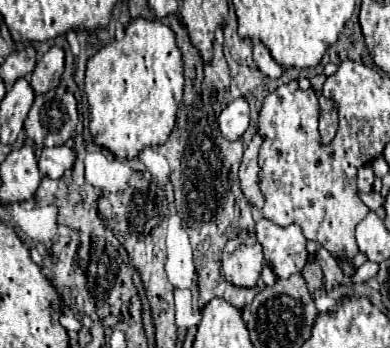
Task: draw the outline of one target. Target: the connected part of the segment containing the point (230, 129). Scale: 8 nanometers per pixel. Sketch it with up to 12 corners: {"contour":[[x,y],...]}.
{"contour":[[245,97],[231,101],[219,115],[221,133],[239,139],[251,121]]}

